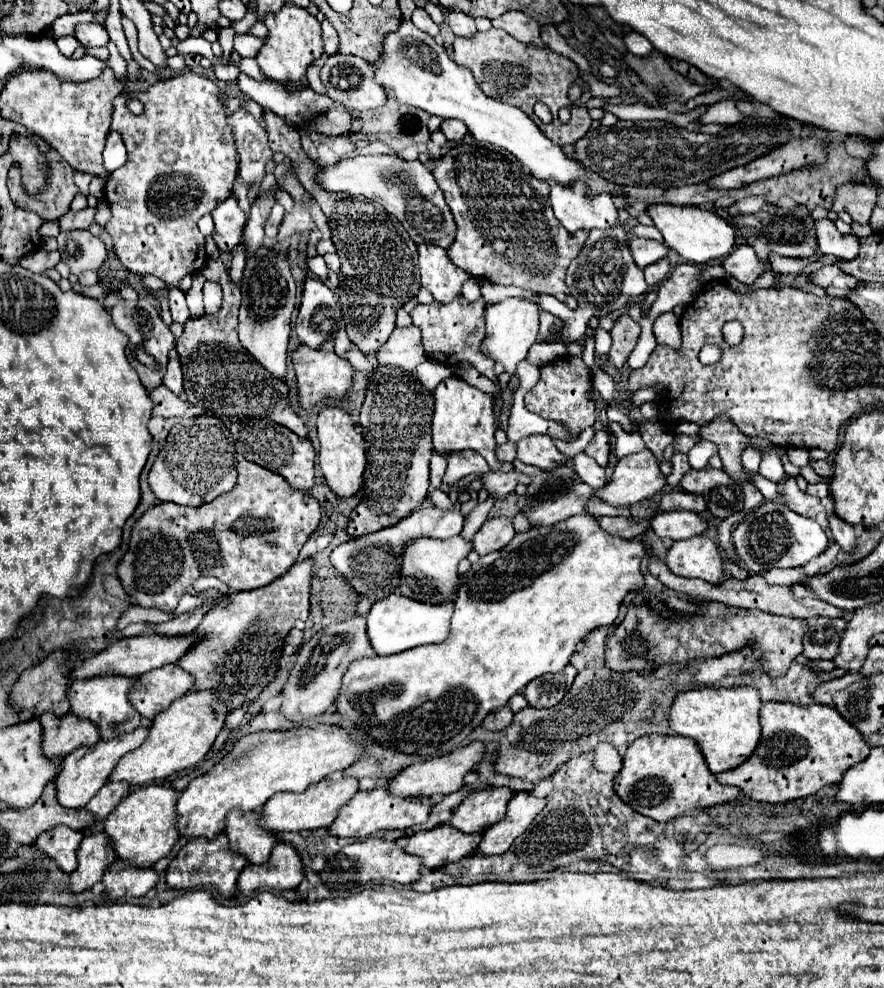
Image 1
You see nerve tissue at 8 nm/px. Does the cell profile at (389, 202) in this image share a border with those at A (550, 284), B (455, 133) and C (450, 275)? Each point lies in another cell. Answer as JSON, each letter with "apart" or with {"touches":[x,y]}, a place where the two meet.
{"A":{"touches":[446,203]},"B":"apart","C":{"touches":[433,243]}}

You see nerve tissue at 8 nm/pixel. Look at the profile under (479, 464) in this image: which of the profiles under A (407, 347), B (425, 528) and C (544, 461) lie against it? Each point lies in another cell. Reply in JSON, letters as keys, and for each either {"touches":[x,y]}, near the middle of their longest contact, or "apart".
{"A":"apart","B":"apart","C":"apart"}

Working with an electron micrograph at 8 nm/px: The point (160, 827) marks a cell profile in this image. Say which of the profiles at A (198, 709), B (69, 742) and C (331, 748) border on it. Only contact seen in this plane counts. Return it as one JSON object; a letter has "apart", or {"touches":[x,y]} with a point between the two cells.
{"A":{"touches":[147,784]},"B":"apart","C":{"touches":[175,815]}}

